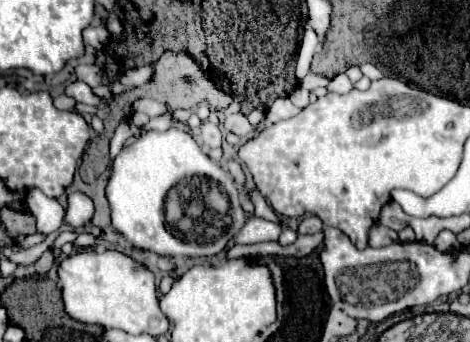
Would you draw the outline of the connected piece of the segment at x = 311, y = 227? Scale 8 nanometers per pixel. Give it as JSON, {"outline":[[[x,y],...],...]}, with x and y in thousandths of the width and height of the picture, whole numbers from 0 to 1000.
{"outline":[[[649,635],[645,646],[640,646],[640,658],[636,658],[636,681],[640,687],[662,687],[662,681],[674,681],[674,675],[683,675],[687,670],[687,652],[683,652],[683,640],[679,635]]]}

